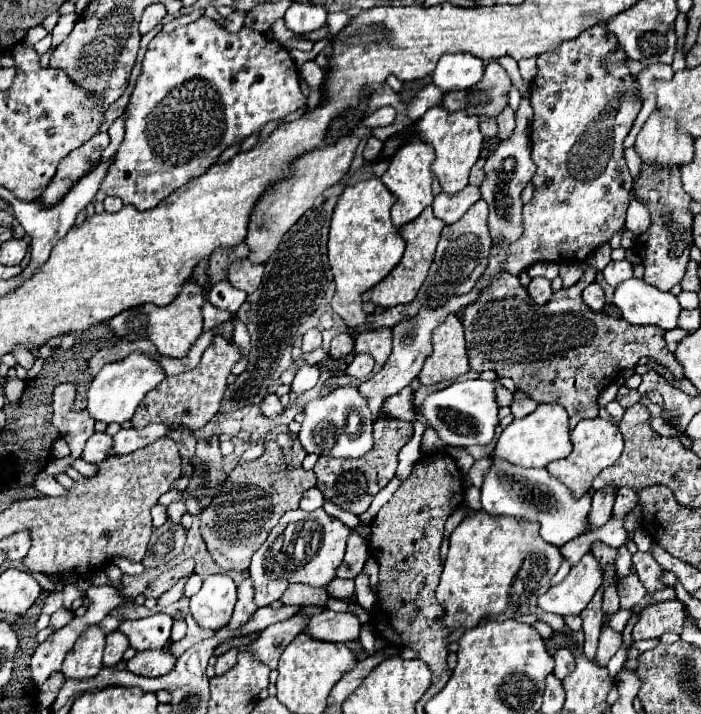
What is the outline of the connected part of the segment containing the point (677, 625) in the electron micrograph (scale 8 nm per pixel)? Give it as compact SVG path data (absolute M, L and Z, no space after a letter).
M659 603L645 607L639 613L639 621L633 627L633 639L655 639L663 633L681 633L685 627L683 603Z

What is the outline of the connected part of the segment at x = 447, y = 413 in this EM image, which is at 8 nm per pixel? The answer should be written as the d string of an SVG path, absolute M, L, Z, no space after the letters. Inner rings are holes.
M465 379L455 381L445 389L427 393L423 403L419 405L419 413L425 421L435 429L441 441L451 447L469 447L469 445L487 445L493 439L495 427L499 423L497 403L493 401L493 383L481 379ZM473 425L475 433L459 433L459 427Z

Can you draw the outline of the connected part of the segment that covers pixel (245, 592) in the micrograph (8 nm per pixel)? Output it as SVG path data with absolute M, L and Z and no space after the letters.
M247 577L237 585L237 605L235 605L235 613L231 617L229 627L237 629L237 625L241 625L241 621L245 621L253 615L253 609L257 609L255 601L253 601L253 583L251 583L251 577Z

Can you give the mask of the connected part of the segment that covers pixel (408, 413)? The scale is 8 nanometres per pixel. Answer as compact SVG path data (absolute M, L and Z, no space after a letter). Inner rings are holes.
M405 387L393 397L387 397L381 405L381 415L385 419L401 419L401 421L415 421L415 411L411 405L413 389Z

